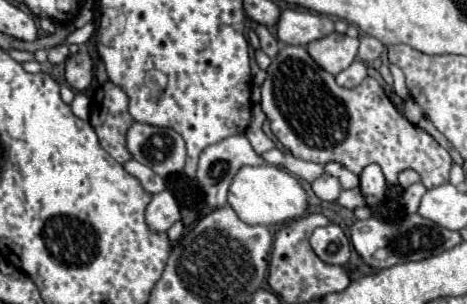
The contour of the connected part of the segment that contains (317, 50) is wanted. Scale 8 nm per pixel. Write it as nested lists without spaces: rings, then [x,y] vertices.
[[[331,33],[307,45],[309,55],[331,75],[337,75],[343,69],[347,69],[355,61],[357,49],[359,49],[359,39],[347,37],[343,33]]]

